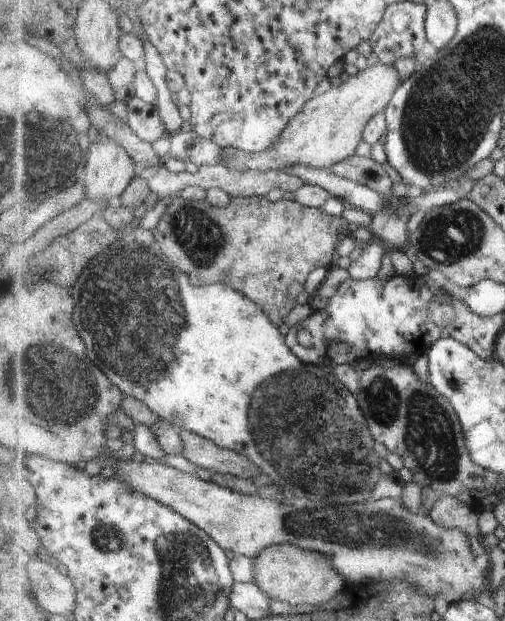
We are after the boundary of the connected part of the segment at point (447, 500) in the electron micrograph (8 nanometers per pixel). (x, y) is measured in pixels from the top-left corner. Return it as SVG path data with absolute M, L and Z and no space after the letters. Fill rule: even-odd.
M443 496L429 514L439 525L467 532L471 536L474 552L478 555L486 553L482 540L480 540L479 512L470 508L458 497Z

